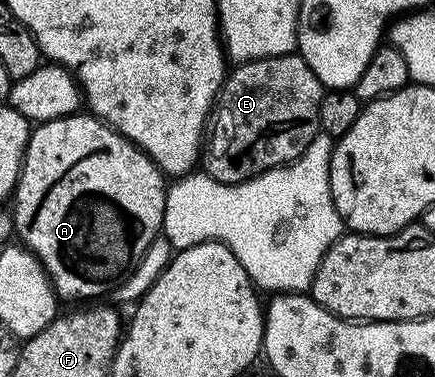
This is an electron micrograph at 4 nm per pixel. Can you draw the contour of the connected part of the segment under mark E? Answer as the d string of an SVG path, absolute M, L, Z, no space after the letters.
M296 52L243 61L228 70L213 106L200 164L211 179L227 187L298 161L321 133L319 103L327 92Z

